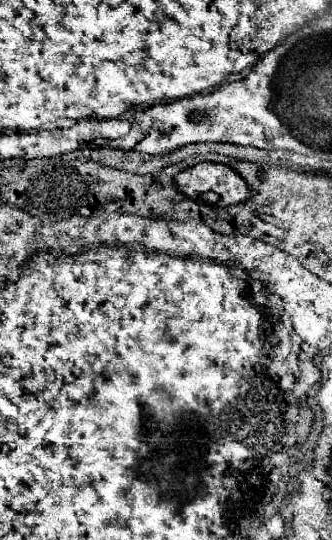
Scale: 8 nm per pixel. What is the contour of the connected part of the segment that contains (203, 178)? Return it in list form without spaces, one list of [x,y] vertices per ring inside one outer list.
[[[206,162],[186,168],[174,178],[174,186],[178,192],[184,192],[192,200],[202,200],[206,192],[214,192],[220,206],[238,204],[248,196],[246,182],[224,164]]]

